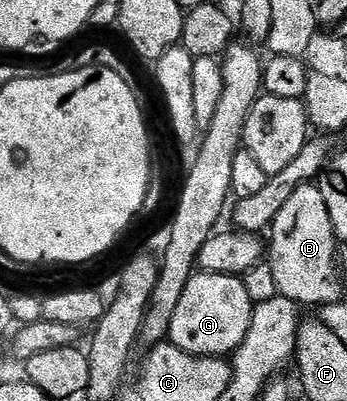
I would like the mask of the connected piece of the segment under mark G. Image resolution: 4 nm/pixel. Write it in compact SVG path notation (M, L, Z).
M195 272L188 279L188 287L184 287L184 295L180 295L180 304L176 306L176 315L172 315L169 344L180 347L180 351L200 355L201 357L226 357L240 347L244 335L248 335L248 323L252 323L252 311L255 301L246 290L245 280L241 276L229 273Z

